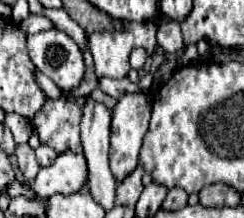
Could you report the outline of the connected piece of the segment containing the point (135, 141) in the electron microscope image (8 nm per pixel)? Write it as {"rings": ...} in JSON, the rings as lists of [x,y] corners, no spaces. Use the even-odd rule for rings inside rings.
{"rings":[[[131,93],[123,95],[113,109],[113,121],[111,121],[111,149],[109,149],[109,163],[115,179],[121,183],[125,177],[129,177],[137,165],[139,165],[139,153],[143,147],[143,137],[147,133],[151,119],[151,101],[145,93]]]}

